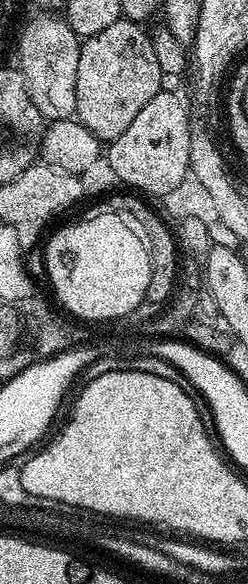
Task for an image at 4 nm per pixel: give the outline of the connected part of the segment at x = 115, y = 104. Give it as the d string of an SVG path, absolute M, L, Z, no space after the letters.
M121 17L103 33L94 33L94 37L80 44L75 118L101 141L122 137L130 121L150 102L150 97L161 91L165 71L160 65L162 55L156 51L153 36L148 36L143 29L139 22Z

